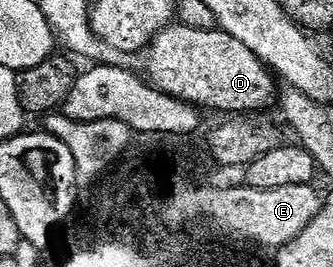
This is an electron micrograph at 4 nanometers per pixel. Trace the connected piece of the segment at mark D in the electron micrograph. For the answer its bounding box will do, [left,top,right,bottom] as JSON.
[148,23,275,115]

